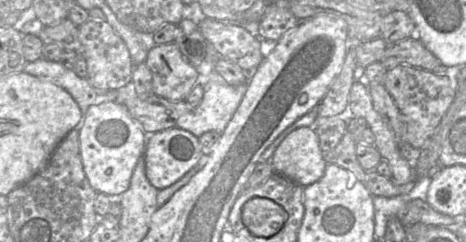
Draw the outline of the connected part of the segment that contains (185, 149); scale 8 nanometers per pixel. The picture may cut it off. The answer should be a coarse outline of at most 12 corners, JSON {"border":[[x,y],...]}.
{"border":[[177,126],[146,141],[145,174],[158,190],[192,169],[198,137]]}

